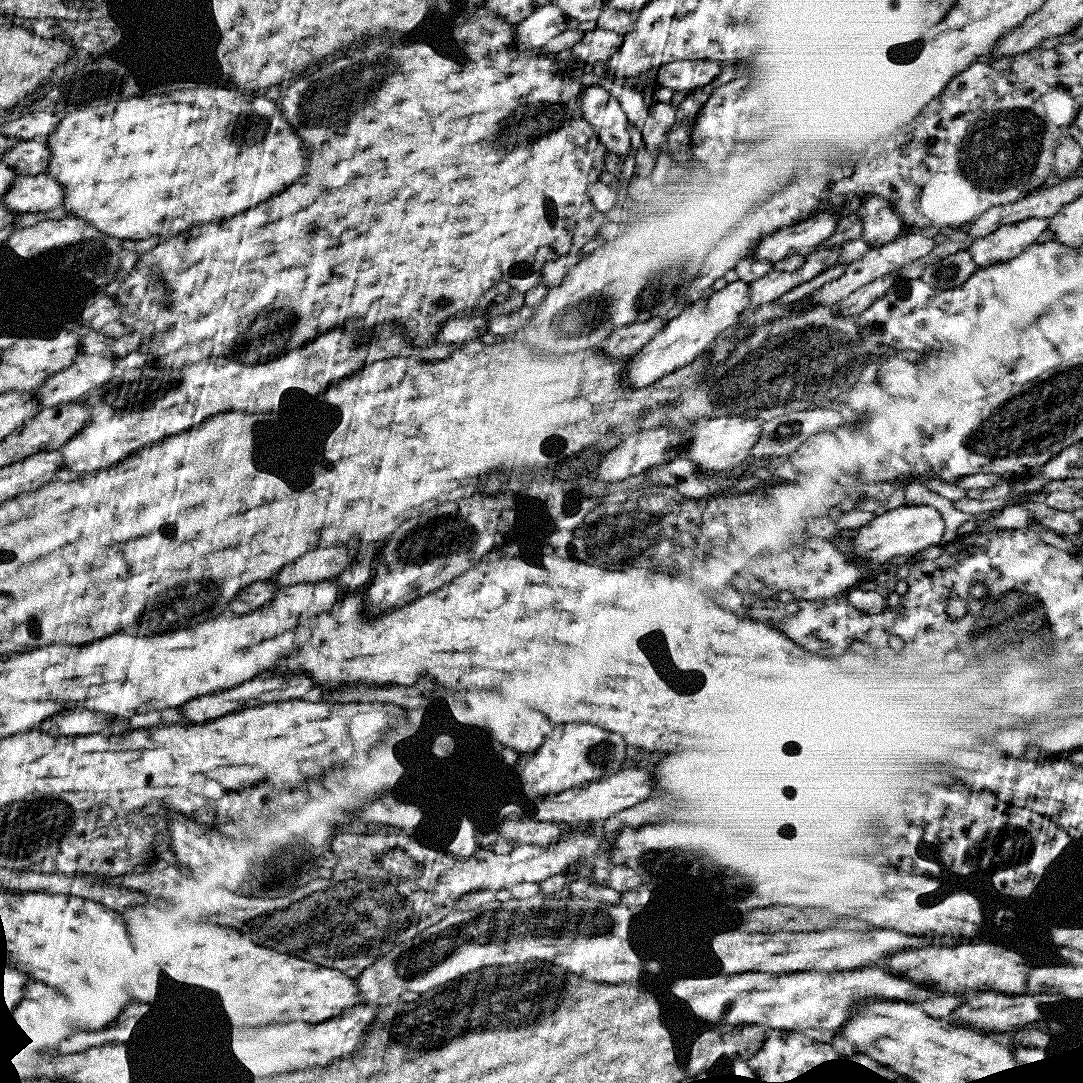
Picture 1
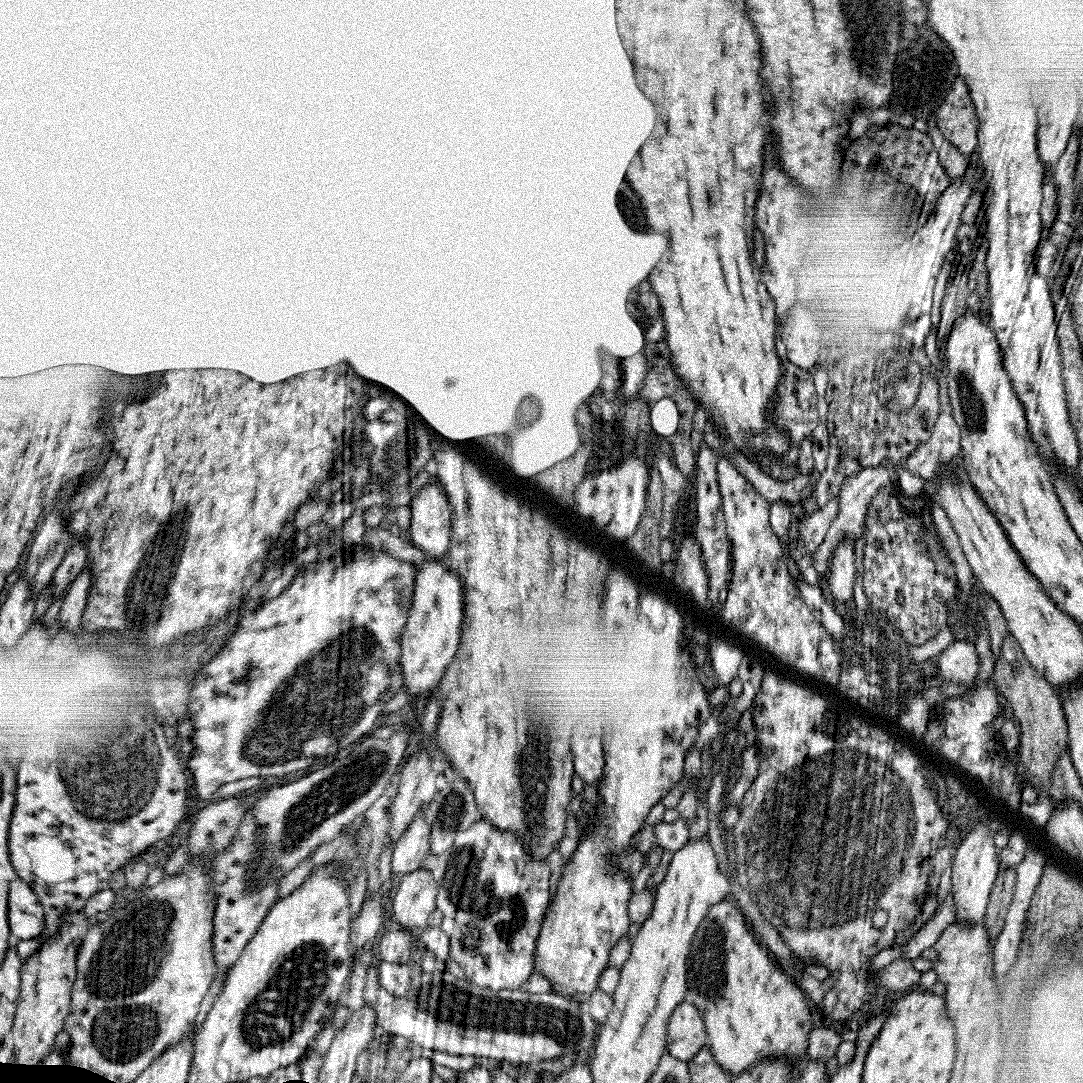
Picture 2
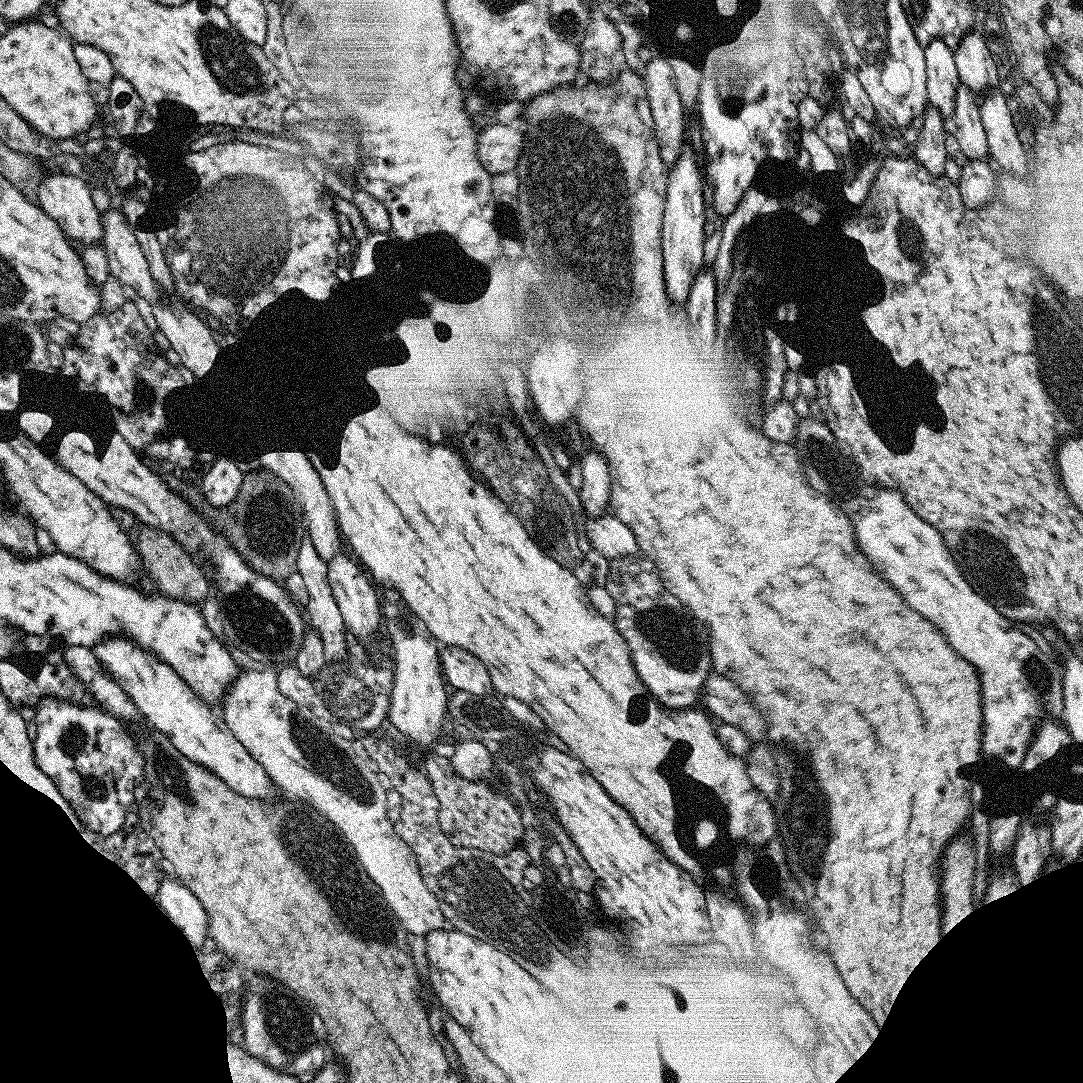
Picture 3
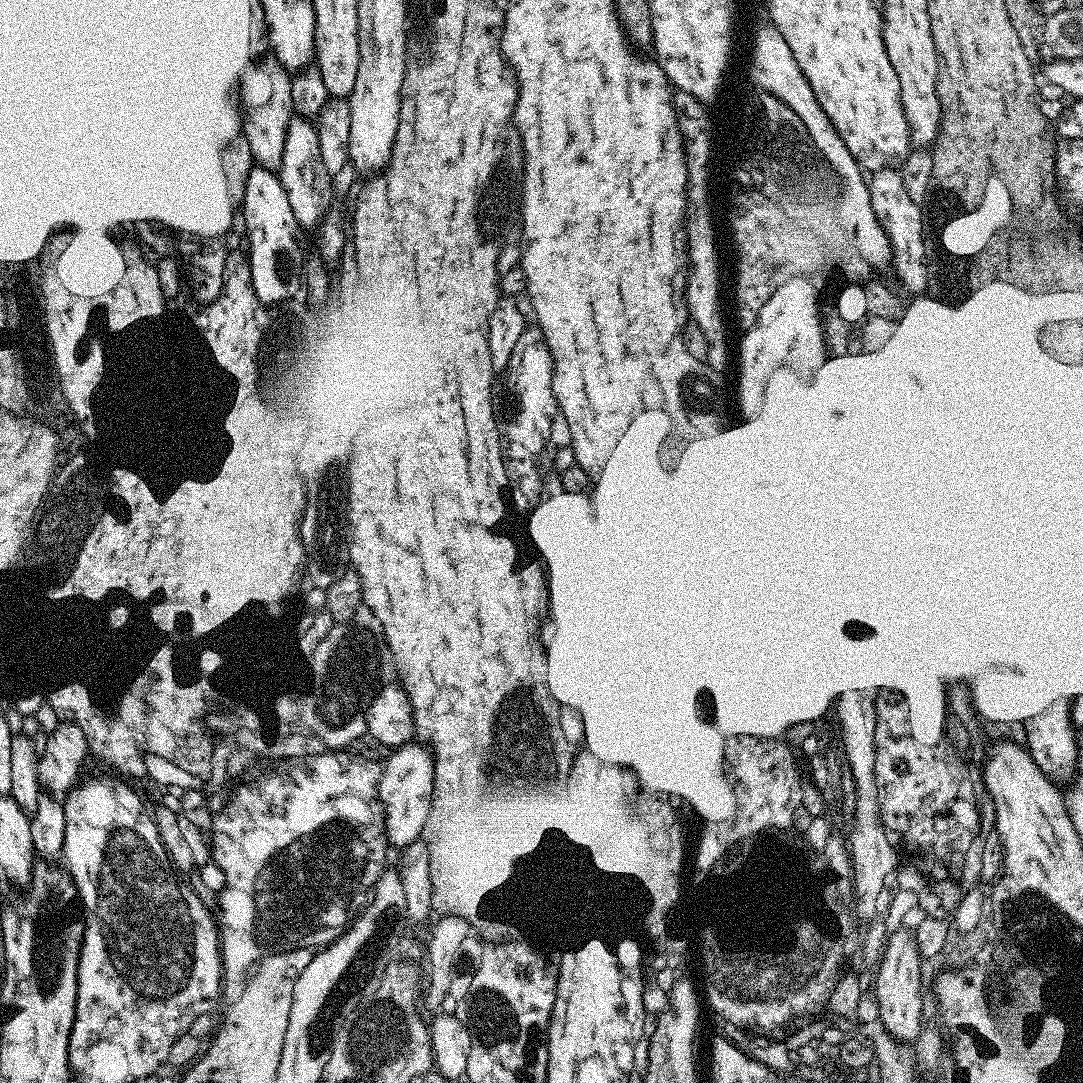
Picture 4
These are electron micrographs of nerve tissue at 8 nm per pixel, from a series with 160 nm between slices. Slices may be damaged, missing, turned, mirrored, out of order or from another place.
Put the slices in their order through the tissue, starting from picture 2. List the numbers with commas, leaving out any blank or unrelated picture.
2, 4, 3, 1

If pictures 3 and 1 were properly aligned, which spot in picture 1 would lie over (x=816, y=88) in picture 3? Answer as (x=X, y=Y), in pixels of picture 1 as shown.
(x=737, y=108)

